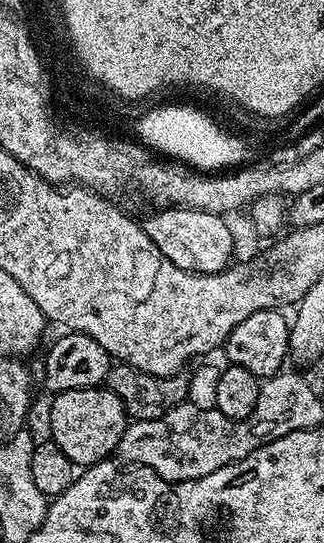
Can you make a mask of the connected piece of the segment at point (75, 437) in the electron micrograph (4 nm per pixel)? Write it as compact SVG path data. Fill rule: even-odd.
M104 386L88 387L59 391L52 398L53 404L49 407L51 442L59 445L74 465L81 469L91 467L108 460L116 452L127 426L127 416L123 401L119 401L113 391Z

